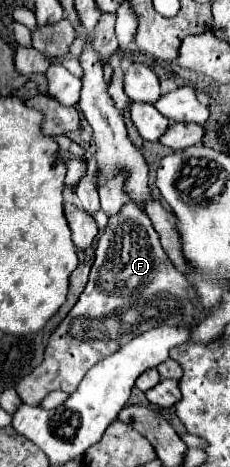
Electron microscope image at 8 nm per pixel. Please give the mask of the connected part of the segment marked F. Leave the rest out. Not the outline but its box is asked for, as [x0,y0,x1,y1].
[17,203,211,407]

